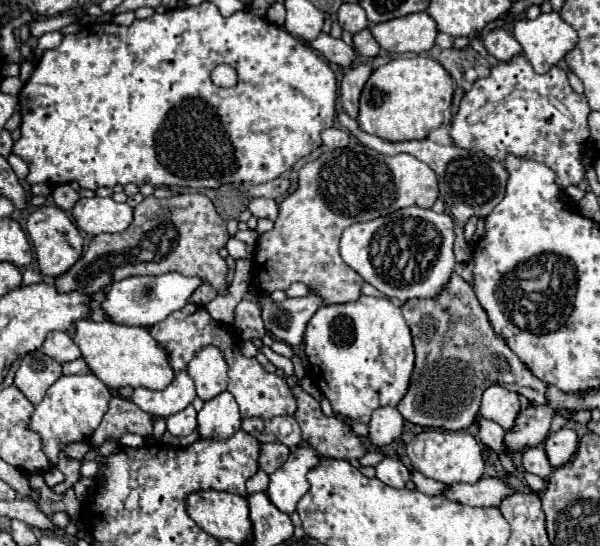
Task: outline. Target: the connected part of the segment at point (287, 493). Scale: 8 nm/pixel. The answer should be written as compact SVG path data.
M298 445L288 461L270 475L270 485L266 495L270 501L284 513L294 513L298 501L308 493L310 483L306 479L308 471L312 471L320 463L320 455L310 445Z

